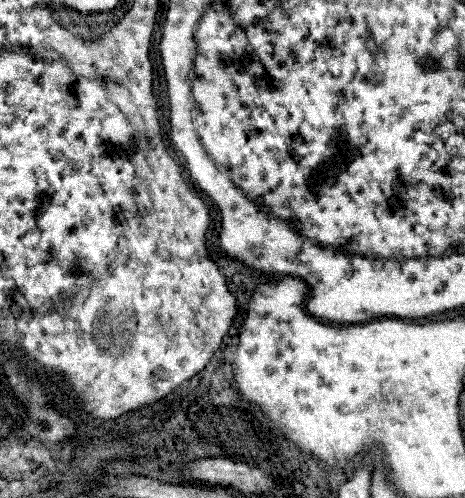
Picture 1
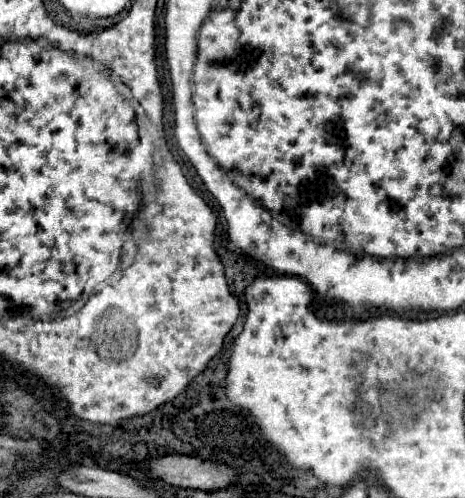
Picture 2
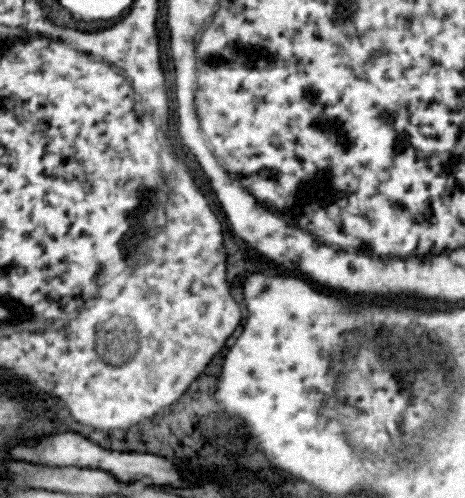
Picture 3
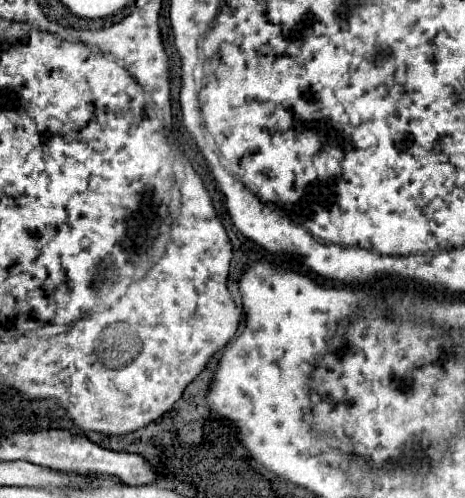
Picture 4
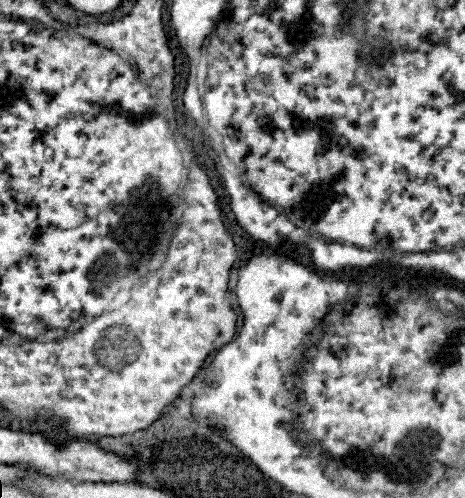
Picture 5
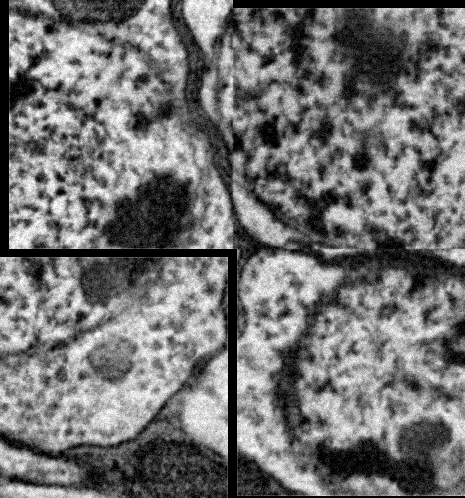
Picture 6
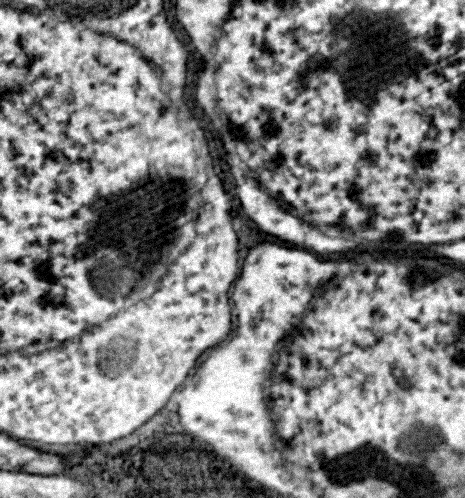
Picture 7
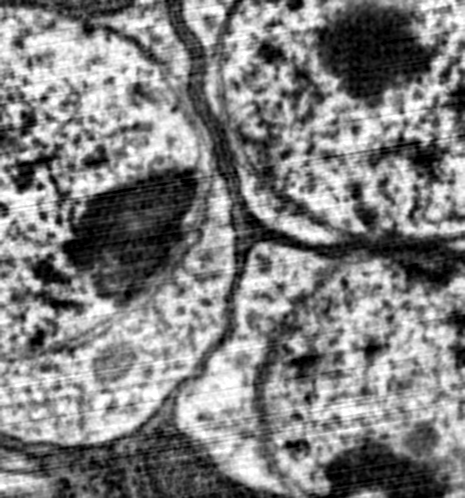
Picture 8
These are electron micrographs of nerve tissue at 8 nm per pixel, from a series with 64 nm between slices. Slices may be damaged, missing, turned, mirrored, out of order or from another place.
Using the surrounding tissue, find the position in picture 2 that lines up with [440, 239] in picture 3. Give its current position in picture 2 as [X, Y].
[440, 239]

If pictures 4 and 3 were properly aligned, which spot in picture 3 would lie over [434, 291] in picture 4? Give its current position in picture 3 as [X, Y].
[434, 291]

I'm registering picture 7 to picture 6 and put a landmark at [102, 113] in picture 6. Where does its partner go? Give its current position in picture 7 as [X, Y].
[94, 114]

